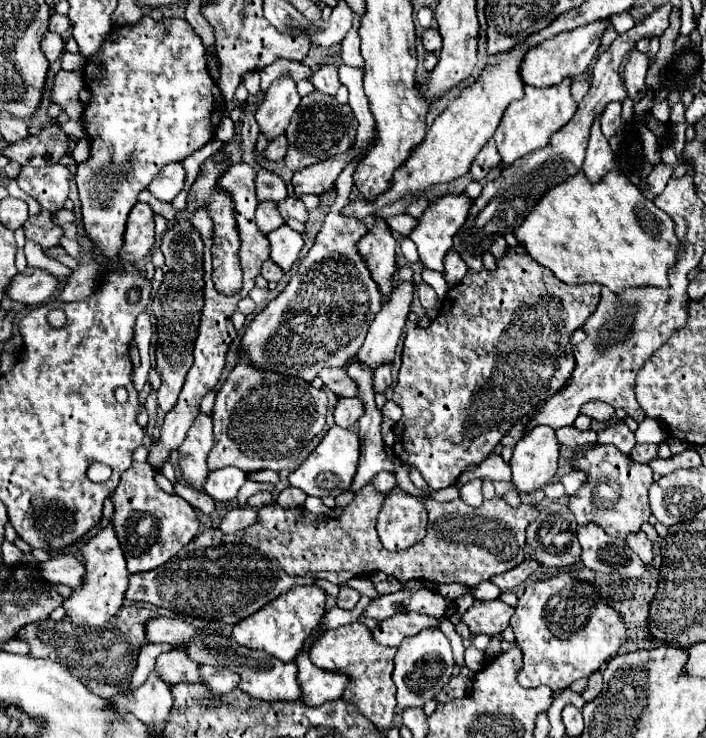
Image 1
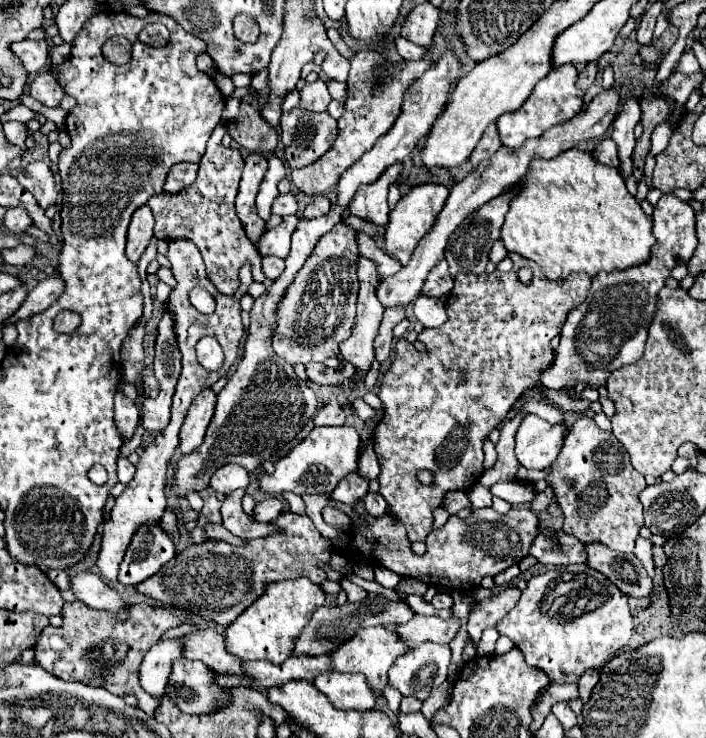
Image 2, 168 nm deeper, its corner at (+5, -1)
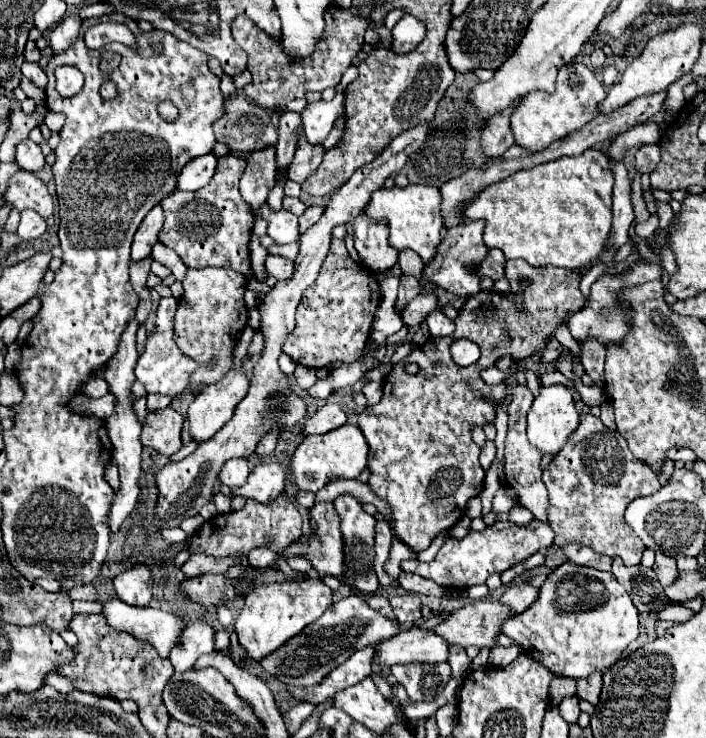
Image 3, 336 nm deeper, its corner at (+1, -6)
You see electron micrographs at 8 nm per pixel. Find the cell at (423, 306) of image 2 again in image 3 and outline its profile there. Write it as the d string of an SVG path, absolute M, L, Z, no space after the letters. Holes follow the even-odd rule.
M439 309L431 311L425 317L425 323L429 325L429 331L433 337L443 337L443 335L451 335L455 331L455 323L451 319L447 319Z

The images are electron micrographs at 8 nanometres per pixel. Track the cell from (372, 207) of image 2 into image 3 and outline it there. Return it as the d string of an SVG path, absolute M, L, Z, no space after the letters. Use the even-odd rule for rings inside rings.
M359 215L353 221L355 249L359 251L363 263L373 271L387 271L397 263L395 249L389 247L387 221L371 221L367 215Z

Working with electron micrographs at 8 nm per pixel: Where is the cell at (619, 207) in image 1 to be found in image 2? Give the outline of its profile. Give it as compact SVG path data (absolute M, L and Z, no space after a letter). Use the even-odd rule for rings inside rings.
M571 148L551 160L533 160L527 176L509 190L515 190L515 196L511 198L501 228L501 242L507 252L517 252L527 260L537 262L549 280L563 280L571 272L595 276L601 270L627 270L649 260L651 246L655 244L655 238L651 236L651 218L645 216L641 206L627 192L619 170L599 164L591 152Z

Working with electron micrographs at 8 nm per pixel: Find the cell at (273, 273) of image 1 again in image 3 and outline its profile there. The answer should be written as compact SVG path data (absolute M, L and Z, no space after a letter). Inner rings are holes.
M269 255L265 267L267 267L267 273L275 277L277 281L285 281L293 275L293 261L279 257L279 255Z

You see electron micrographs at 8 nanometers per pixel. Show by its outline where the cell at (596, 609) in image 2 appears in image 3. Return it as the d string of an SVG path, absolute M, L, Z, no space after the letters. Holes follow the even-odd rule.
M563 563L547 575L539 589L539 597L531 603L529 609L525 609L521 615L503 621L501 633L511 637L523 649L525 655L543 663L551 673L569 679L583 679L595 671L605 673L619 661L621 653L639 635L639 611L635 609L629 593L623 589L623 585L619 585L613 573Z

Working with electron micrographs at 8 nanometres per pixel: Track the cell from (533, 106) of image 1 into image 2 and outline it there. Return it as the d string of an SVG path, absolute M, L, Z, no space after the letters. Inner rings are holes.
M563 64L563 68L555 68L545 80L541 80L533 88L533 92L527 98L527 102L523 104L523 108L519 108L517 112L511 112L511 114L503 114L497 120L501 142L509 148L521 148L525 140L539 138L539 136L543 136L543 132L547 128L575 116L575 112L581 110L583 96L585 96L585 92L577 86L577 76L579 76L579 70L573 64Z

